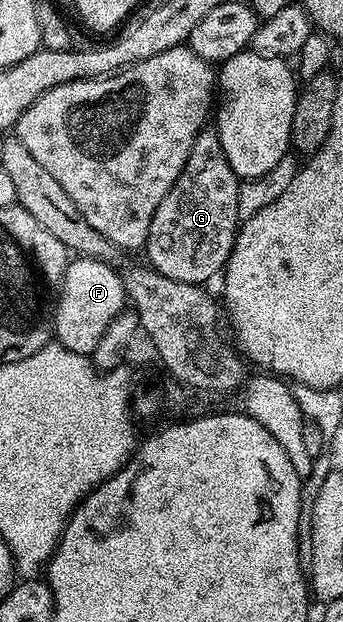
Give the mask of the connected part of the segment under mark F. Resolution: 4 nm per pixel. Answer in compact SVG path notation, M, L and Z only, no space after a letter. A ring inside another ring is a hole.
M77 256L68 262L54 306L54 337L70 351L91 355L111 321L126 309L123 279L110 266L94 257Z

